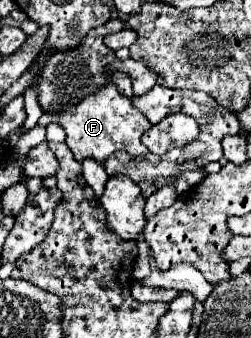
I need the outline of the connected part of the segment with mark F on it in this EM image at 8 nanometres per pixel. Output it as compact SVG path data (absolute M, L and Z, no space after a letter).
M113 82L85 96L83 102L65 106L59 114L59 124L65 128L67 134L65 144L71 148L75 160L79 162L85 158L93 158L101 164L117 150L125 150L127 154L139 158L149 152L147 146L141 142L141 136L151 128L151 124L147 122L147 118L143 118L143 114L139 114L139 110L131 106L129 98L123 98L123 94L115 90Z

